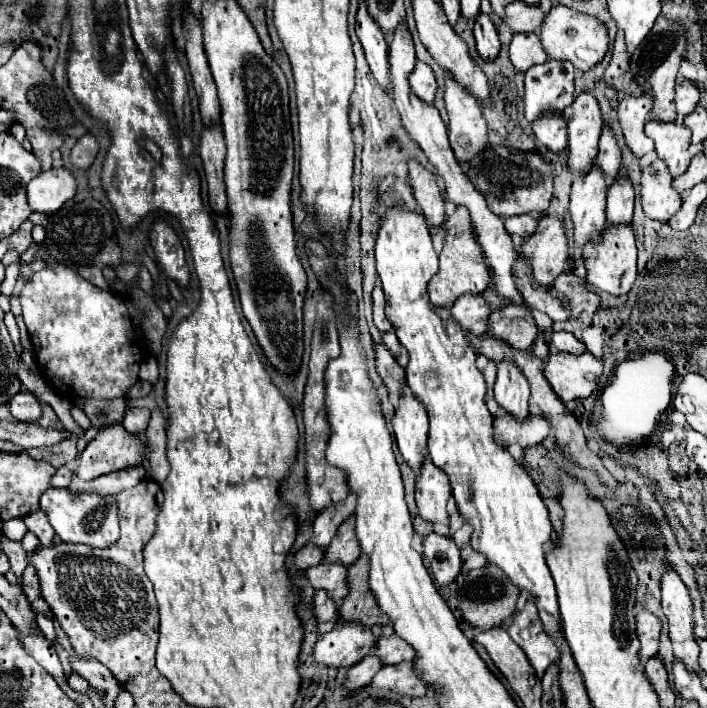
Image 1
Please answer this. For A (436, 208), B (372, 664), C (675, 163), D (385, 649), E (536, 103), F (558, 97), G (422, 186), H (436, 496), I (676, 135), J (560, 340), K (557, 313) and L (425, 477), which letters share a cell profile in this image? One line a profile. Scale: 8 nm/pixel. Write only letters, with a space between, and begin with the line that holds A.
A G
B
C I
D
E F
H L
J
K

